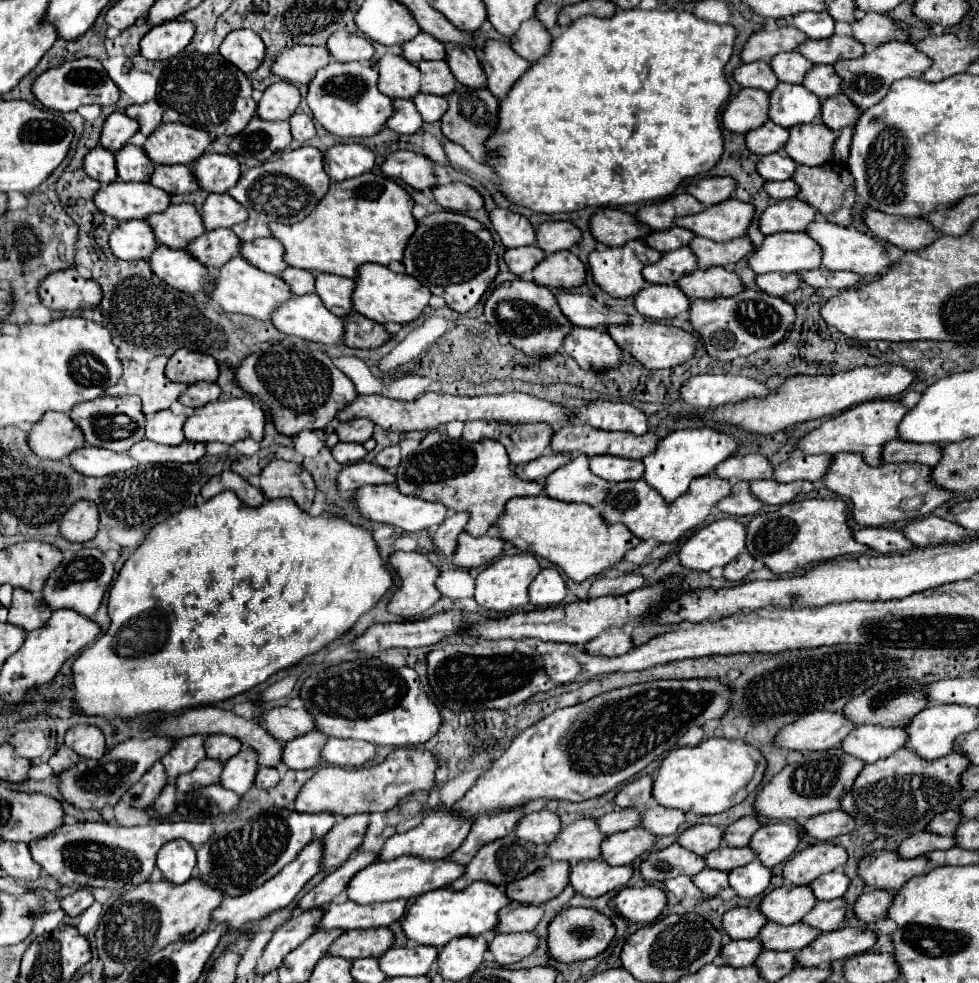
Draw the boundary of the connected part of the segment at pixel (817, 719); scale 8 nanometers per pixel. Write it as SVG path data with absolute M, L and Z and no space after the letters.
M810 713L780 729L774 745L790 751L824 751L840 745L852 729L842 713Z

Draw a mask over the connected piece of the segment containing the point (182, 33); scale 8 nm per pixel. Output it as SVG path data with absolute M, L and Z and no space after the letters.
M168 21L150 29L140 41L140 55L146 59L168 59L182 51L194 37L190 21Z

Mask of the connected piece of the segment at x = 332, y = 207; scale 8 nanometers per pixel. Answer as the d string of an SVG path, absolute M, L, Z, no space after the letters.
M364 173L360 177L332 183L326 197L318 203L318 207L304 219L294 225L272 223L272 237L284 245L284 261L290 267L300 267L308 271L324 271L340 277L356 277L356 269L362 263L380 263L388 265L390 261L402 261L402 253L408 237L416 229L416 221L412 217L414 201L412 197L392 179L384 179L376 173Z

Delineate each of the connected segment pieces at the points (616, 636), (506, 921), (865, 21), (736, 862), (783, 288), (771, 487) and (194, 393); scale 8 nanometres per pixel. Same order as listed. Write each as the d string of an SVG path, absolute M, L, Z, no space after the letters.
M608 631L602 633L600 637L596 637L596 641L590 641L586 645L588 653L592 655L606 655L606 657L616 657L616 655L624 655L634 647L632 637L624 631Z
M512 901L504 909L500 909L498 925L494 933L520 933L520 931L532 931L536 923L542 919L542 907L536 905L524 905Z
M866 13L860 19L850 23L852 33L850 37L860 41L866 51L872 51L876 45L884 41L906 41L906 35L894 25L892 19L878 13Z
M718 847L704 855L706 867L708 869L718 869L718 871L732 871L736 867L742 867L750 861L754 861L756 855L748 847Z
M764 273L764 275L756 275L754 281L758 289L776 297L784 297L786 293L796 291L802 283L798 273Z
M760 479L760 481L752 481L750 489L766 505L784 505L784 503L794 501L798 495L810 493L814 489L814 485L810 481L778 483L776 479Z
M200 381L200 383L192 383L188 385L188 389L180 395L180 403L186 405L186 407L200 407L200 405L206 405L210 401L216 401L220 395L220 387L216 383L206 383L206 381Z

